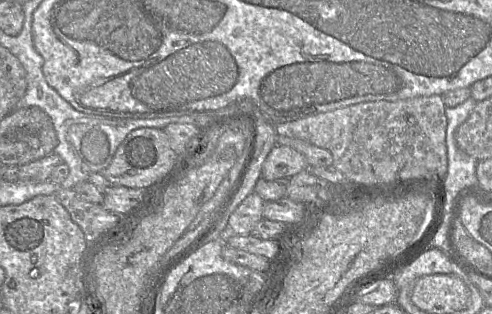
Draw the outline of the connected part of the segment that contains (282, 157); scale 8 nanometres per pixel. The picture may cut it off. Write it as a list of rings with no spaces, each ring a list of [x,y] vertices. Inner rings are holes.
[[[276,145],[263,164],[262,178],[268,181],[290,179],[308,168],[303,154],[288,146]]]

